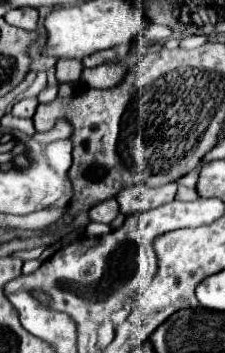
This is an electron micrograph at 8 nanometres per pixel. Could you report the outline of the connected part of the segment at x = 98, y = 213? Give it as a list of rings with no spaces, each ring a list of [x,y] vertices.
[[[114,198],[94,206],[94,210],[90,210],[90,218],[92,222],[104,222],[104,224],[112,224],[112,220],[120,214],[120,206]]]

